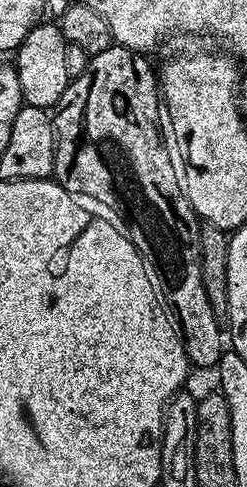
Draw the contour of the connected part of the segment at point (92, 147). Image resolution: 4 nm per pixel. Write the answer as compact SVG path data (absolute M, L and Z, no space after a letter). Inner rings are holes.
M114 44L92 55L83 74L70 81L52 115L53 128L57 131L55 181L68 194L80 200L87 212L106 218L115 224L115 228L119 228L119 232L128 236L131 244L135 244L151 284L163 295L164 305L171 311L181 331L190 363L194 367L216 367L223 353L223 330L217 327L220 326L219 320L211 312L211 304L203 288L202 223L185 195L183 159L177 150L173 122L169 117L163 117L159 78L149 67L149 60L144 54Z

